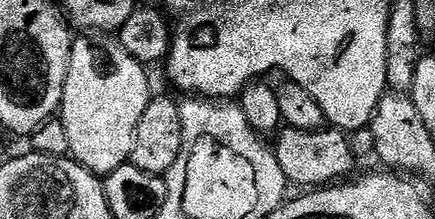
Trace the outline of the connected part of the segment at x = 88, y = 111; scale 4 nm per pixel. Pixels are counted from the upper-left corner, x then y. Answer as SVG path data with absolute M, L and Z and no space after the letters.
M80 34L72 41L72 57L70 58L70 66L66 74L66 86L64 87L64 101L60 104L58 113L59 119L63 120L66 126L66 138L70 138L70 156L71 159L77 160L84 168L89 168L95 176L101 178L109 176L114 170L118 170L118 166L129 163L132 159L132 147L134 146L134 138L138 130L138 122L142 122L142 113L146 110L150 99L150 91L148 92L148 76L145 65L139 64L126 49L123 43L115 35L112 34Z

